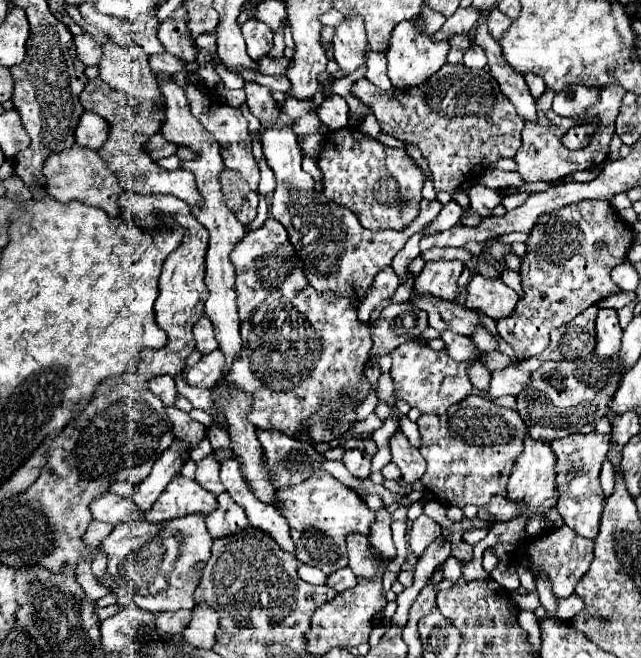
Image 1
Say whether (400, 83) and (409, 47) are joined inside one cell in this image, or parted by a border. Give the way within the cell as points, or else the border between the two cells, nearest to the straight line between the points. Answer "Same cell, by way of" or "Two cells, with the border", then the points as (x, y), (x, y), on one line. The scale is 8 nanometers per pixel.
Same cell, by way of (403, 65)

